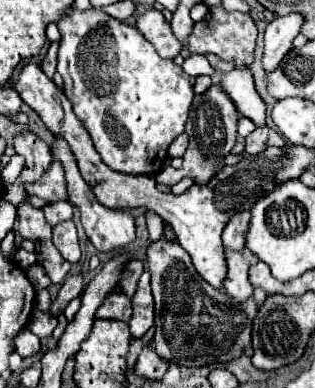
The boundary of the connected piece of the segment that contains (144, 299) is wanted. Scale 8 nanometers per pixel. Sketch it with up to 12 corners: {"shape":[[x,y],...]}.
{"shape":[[145,271],[131,299],[131,335],[141,339],[155,317],[149,279]]}

